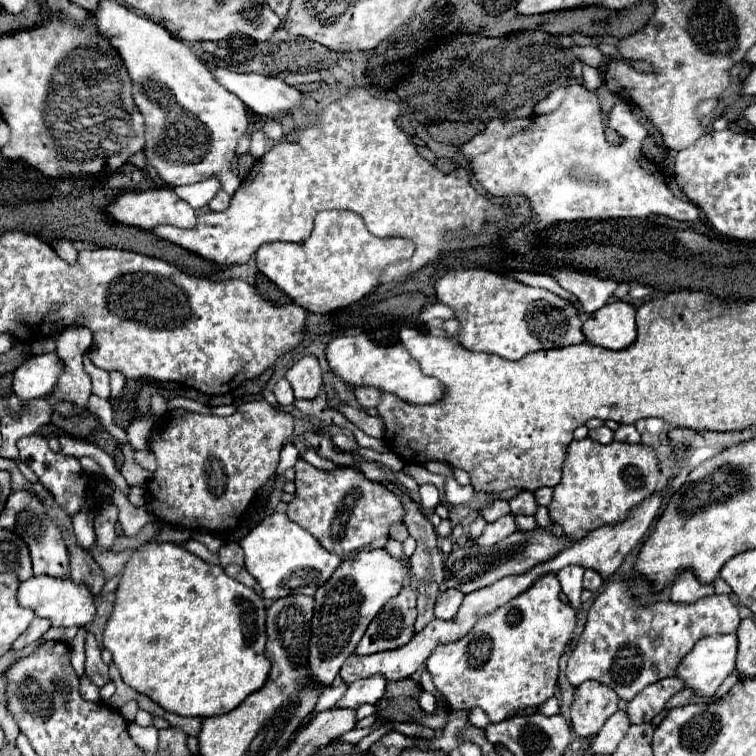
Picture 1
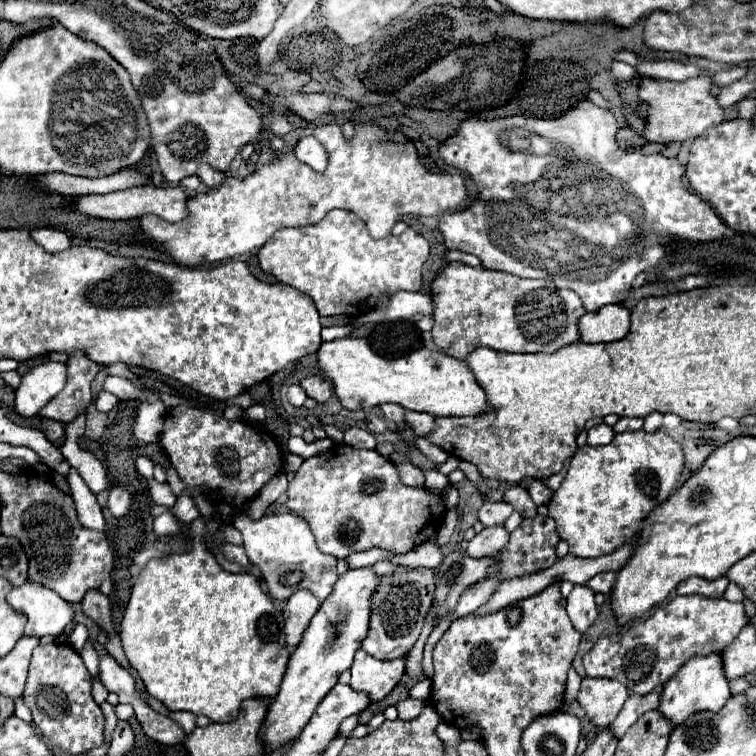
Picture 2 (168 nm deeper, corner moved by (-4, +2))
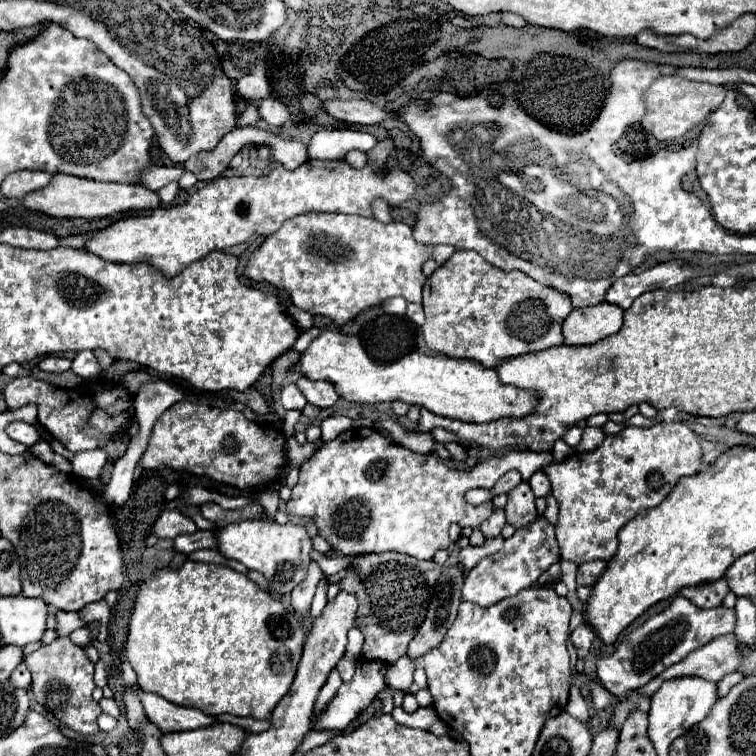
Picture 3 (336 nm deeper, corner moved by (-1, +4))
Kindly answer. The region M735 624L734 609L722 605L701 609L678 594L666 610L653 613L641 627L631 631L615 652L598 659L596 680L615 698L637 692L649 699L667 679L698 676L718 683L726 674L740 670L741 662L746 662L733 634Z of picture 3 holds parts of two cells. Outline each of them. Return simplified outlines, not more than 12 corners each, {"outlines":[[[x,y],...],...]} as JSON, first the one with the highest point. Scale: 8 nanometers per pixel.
{"outlines":[[[676,595],[600,657],[596,680],[626,695],[733,633],[735,610]],[[733,633],[692,650],[632,692],[651,699],[663,681],[718,683],[746,662]]]}

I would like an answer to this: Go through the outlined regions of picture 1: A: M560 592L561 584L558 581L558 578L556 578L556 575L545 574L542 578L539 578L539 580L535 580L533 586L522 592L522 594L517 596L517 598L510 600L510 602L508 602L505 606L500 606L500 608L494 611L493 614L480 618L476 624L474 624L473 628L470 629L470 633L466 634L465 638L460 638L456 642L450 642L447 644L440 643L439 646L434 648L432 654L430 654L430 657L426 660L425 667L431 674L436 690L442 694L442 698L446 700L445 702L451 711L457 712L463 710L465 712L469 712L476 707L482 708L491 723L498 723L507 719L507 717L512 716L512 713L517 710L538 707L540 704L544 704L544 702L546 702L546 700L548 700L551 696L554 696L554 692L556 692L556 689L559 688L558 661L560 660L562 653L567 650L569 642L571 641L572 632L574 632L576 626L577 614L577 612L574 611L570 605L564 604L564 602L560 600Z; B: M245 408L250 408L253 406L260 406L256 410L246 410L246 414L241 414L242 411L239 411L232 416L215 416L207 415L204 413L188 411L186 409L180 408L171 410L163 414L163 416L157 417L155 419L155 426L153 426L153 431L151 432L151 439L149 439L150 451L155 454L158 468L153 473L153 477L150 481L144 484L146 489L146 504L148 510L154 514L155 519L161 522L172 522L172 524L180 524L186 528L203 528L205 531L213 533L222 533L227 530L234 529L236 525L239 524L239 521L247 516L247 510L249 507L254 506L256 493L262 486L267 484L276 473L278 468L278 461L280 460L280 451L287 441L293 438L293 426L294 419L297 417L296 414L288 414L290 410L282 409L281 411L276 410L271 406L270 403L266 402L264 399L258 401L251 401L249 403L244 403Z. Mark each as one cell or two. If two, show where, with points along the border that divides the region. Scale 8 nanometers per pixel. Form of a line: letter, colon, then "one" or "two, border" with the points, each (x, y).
A: one
B: one

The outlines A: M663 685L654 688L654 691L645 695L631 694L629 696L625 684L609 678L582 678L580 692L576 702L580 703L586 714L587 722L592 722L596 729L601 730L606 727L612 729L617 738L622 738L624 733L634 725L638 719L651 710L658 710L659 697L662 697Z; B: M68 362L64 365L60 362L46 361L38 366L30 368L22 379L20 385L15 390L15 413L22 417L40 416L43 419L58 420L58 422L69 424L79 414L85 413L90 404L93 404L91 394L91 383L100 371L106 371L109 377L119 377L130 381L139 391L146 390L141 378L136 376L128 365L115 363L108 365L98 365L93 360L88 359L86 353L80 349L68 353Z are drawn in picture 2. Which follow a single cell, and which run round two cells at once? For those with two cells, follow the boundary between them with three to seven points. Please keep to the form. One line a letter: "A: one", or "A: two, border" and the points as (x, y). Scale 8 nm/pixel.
A: two, border (629, 696), (622, 704), (621, 710), (609, 724), (609, 727)
B: two, border (65, 365), (65, 384), (38, 411), (39, 414)

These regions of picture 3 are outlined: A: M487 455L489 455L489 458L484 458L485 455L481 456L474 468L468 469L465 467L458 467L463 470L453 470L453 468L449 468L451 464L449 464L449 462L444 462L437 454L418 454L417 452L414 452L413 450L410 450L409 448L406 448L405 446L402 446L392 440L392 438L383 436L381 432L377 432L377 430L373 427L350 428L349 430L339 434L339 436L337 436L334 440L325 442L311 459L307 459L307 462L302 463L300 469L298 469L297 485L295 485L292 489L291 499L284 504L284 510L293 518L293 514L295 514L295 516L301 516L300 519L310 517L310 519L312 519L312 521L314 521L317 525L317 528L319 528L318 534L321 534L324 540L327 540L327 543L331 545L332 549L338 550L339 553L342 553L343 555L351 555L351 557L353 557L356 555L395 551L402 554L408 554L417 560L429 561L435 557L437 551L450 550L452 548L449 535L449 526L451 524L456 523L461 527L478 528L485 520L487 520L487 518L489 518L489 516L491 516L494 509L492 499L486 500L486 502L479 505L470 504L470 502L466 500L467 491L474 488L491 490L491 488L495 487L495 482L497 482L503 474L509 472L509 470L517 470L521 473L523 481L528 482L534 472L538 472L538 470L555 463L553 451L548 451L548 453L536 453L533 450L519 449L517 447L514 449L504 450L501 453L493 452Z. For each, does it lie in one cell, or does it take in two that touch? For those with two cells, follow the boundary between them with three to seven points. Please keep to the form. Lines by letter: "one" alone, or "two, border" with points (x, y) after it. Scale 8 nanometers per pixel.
A: one

